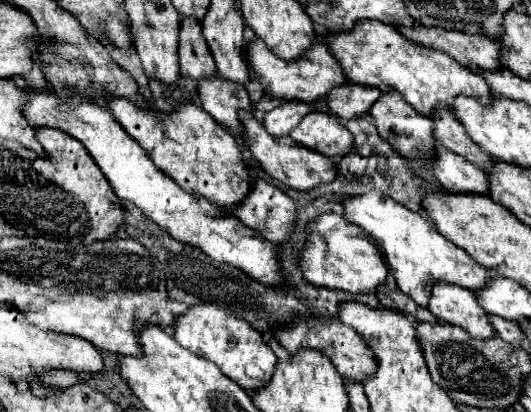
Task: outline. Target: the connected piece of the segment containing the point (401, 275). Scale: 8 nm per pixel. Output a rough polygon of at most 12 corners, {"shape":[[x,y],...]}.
{"shape":[[372,190],[344,218],[380,246],[398,288],[428,308],[434,284],[490,280],[424,214]]}

